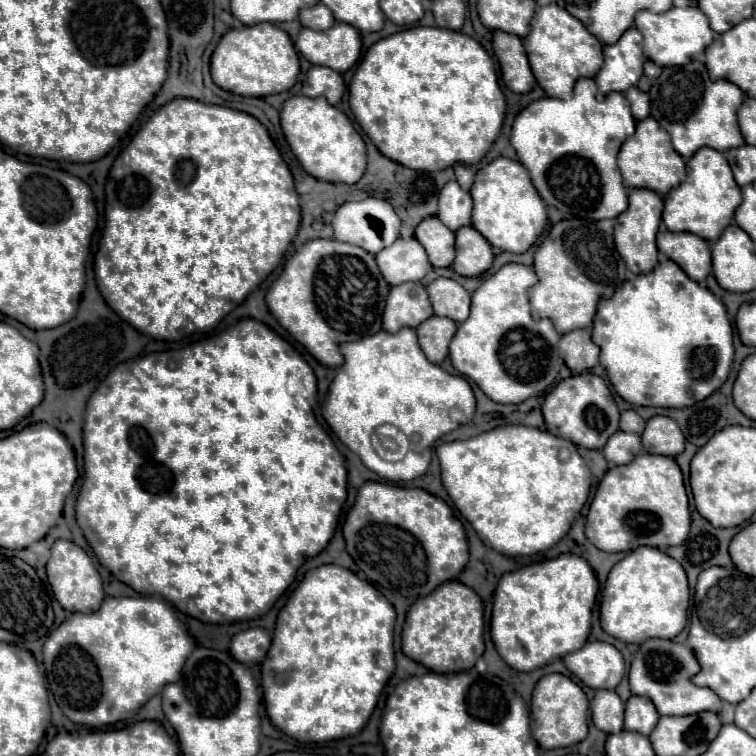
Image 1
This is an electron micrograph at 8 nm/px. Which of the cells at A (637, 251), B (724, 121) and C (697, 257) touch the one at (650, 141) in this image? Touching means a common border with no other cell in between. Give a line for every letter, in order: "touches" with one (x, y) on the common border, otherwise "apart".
A: touches (647, 189)
B: touches (668, 135)
C: apart

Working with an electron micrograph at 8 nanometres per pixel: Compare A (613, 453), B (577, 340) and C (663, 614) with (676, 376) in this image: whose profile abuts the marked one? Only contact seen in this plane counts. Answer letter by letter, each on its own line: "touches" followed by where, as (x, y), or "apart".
A: apart
B: touches (596, 345)
C: apart

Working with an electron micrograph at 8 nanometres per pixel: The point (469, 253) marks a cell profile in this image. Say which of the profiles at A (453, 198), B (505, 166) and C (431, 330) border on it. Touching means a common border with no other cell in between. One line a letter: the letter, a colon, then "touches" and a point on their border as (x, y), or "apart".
A: touches (462, 226)
B: touches (483, 237)
C: apart

